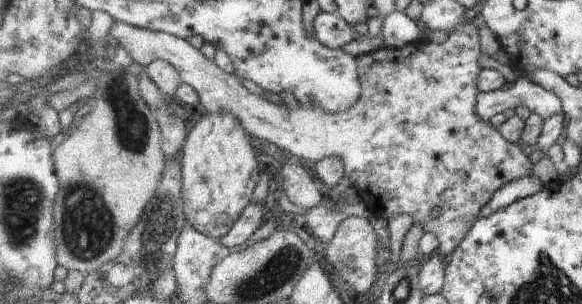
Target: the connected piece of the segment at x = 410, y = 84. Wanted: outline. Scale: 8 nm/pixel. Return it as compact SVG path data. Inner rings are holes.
M469 20L457 25L444 43L419 41L401 48L381 47L357 56L355 61L363 81L363 95L353 109L338 113L323 111L319 107L309 108L307 105L291 111L283 104L269 102L245 89L235 73L225 72L189 41L175 35L116 21L110 36L111 41L123 46L135 59L137 68L145 68L158 60L167 61L177 69L181 80L197 91L202 111L233 113L237 119L241 119L241 125L260 147L277 149L294 160L303 159L313 164L327 157L339 157L345 165L346 176L353 183L352 187L360 200L371 207L375 217L383 217L388 221L397 215L413 217L414 225L419 225L425 233L437 235L442 257L452 255L459 249L475 222L481 218L481 209L499 189L511 181L532 175L535 157L527 157L519 145L510 143L501 135L498 127L493 127L490 121L477 115L477 101L482 92L479 89L479 73L483 71L477 59L485 53L481 52L479 29ZM435 207L440 209L440 214L433 219L431 213Z

